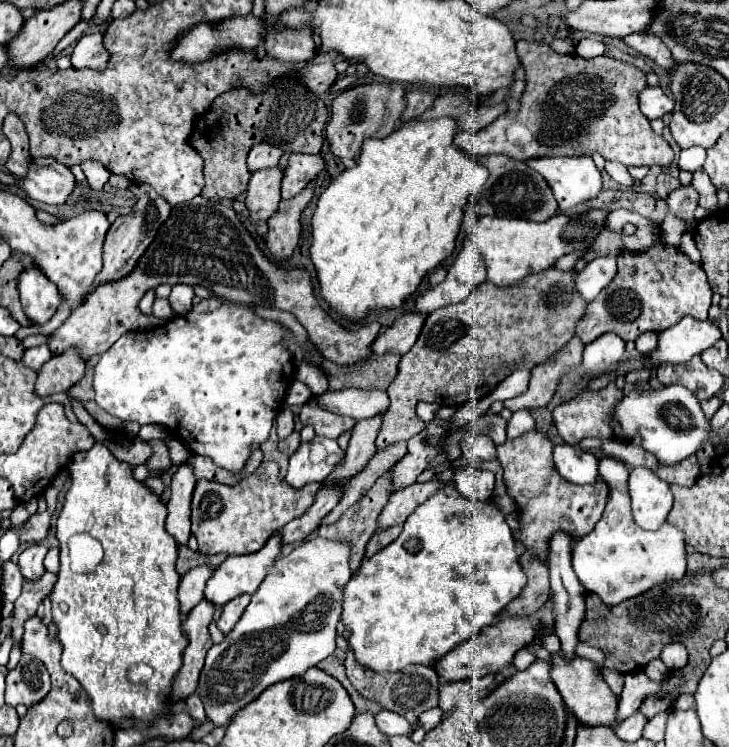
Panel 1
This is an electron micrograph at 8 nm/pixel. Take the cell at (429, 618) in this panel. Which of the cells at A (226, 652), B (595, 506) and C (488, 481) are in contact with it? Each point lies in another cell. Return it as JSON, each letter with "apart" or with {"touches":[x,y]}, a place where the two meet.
{"A":{"touches":[342,596]},"B":{"touches":[515,542]},"C":{"touches":[468,497]}}

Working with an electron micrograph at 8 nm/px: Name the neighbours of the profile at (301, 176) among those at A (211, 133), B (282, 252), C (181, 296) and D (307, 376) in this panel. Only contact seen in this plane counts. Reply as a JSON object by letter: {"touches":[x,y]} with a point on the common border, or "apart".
{"A":{"touches":[306,153]},"B":{"touches":[297,193]},"C":"apart","D":"apart"}

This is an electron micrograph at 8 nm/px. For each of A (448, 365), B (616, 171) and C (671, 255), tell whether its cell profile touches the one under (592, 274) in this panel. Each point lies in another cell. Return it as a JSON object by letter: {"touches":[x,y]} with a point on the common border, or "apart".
{"A":{"touches":[578,290]},"B":"apart","C":{"touches":[611,281]}}

